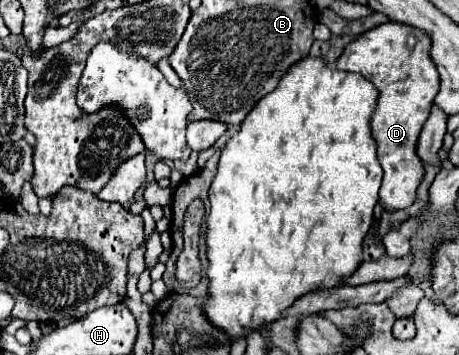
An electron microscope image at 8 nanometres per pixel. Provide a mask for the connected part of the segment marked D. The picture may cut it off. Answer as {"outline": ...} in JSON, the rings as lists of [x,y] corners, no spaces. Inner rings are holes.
{"outline":[[[386,22],[352,40],[336,62],[338,70],[364,76],[380,92],[370,128],[377,144],[378,161],[384,168],[378,202],[386,212],[408,208],[414,202],[416,188],[424,176],[424,164],[417,154],[418,134],[430,116],[430,106],[440,90],[440,78],[428,58],[428,48],[430,38],[422,30],[398,22]]]}

